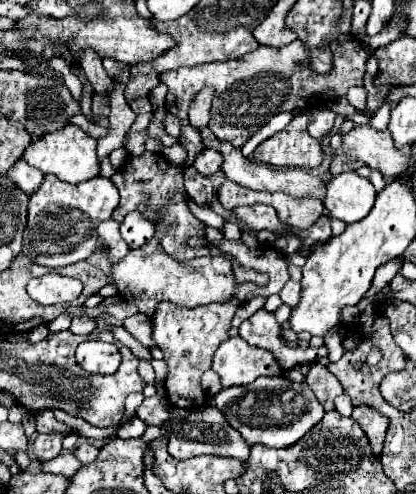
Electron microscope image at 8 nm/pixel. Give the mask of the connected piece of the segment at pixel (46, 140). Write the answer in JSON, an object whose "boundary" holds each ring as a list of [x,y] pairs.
{"boundary":[[[67,124],[65,128],[61,128],[61,132],[49,132],[49,136],[31,142],[23,152],[23,160],[29,166],[39,168],[43,174],[55,174],[63,182],[79,184],[99,174],[99,160],[97,160],[95,146],[97,146],[95,138],[87,136],[79,126]]]}

